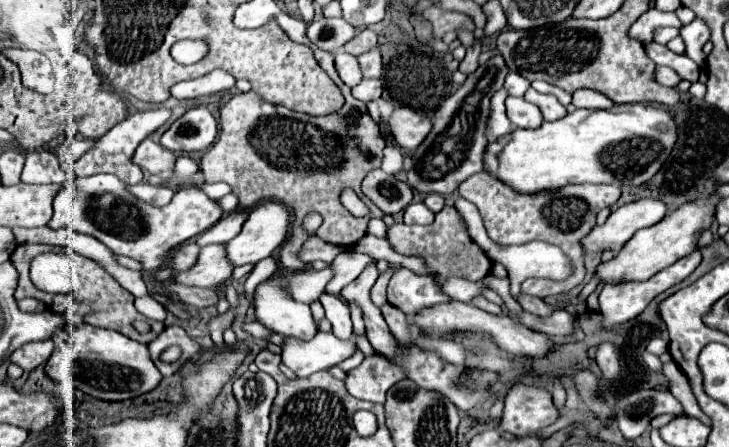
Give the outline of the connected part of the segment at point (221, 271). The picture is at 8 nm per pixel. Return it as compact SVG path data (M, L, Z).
M206 245L200 249L196 263L188 271L176 273L174 281L186 287L218 287L230 279L232 269L224 245Z

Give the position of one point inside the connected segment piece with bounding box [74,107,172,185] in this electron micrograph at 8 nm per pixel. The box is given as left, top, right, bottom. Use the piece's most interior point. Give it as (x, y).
(112, 153)

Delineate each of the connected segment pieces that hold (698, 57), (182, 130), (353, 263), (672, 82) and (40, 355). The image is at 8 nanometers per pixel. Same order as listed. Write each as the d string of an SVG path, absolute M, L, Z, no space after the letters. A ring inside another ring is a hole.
M694 19L690 25L684 25L684 27L680 29L680 37L684 39L686 55L688 55L692 61L696 61L698 65L704 65L706 55L702 53L702 47L704 47L704 43L710 39L708 27L706 27L700 19Z
M194 107L184 113L162 135L160 143L172 151L204 151L216 139L218 125L206 107Z
M342 251L336 255L336 259L328 265L332 267L332 279L326 285L326 291L332 295L340 295L342 287L348 285L352 279L356 279L360 275L360 271L374 259L370 259L368 255L356 253L356 251Z
M656 67L654 77L656 77L656 81L660 85L666 85L666 87L676 87L678 81L680 81L678 73L674 69L670 69L670 67Z
M48 339L48 341L26 343L24 347L16 349L16 351L10 355L10 363L22 367L24 373L30 373L34 367L46 363L52 351L54 351L54 343L52 343L50 339Z

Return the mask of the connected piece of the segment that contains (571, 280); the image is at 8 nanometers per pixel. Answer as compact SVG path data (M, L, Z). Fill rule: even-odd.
M486 171L468 177L458 187L460 197L472 201L484 221L484 227L490 239L496 245L524 245L530 241L546 241L564 251L566 257L572 261L574 273L564 281L554 279L526 279L522 283L522 293L532 297L548 297L558 293L568 293L572 287L584 281L584 255L580 249L580 239L588 235L588 231L596 225L596 213L602 207L610 207L620 197L620 187L616 185L566 185L556 191L540 191L536 195L520 195L512 191L508 185L500 183L496 177L488 175Z

